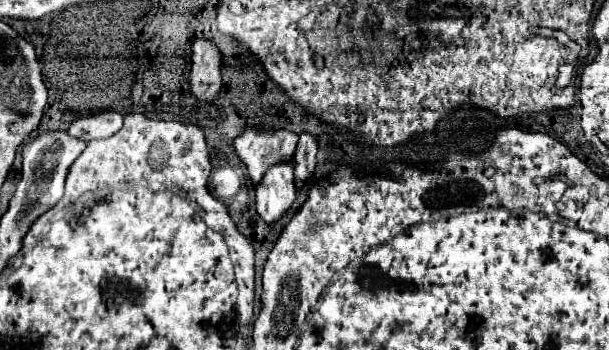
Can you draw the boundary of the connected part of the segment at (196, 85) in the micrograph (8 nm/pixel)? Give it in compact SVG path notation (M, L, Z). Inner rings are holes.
M199 38L191 46L191 92L201 102L213 102L221 88L221 50L205 38Z

